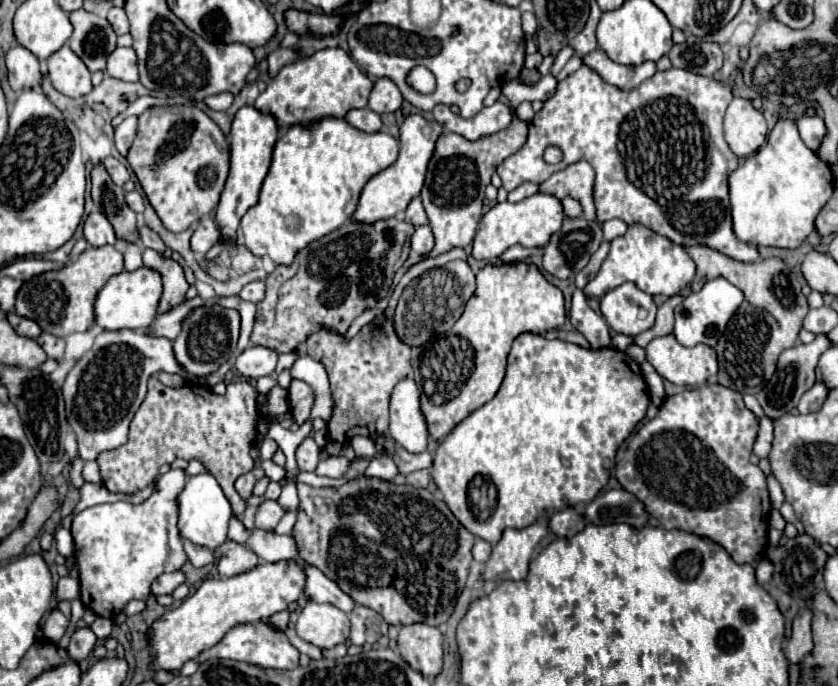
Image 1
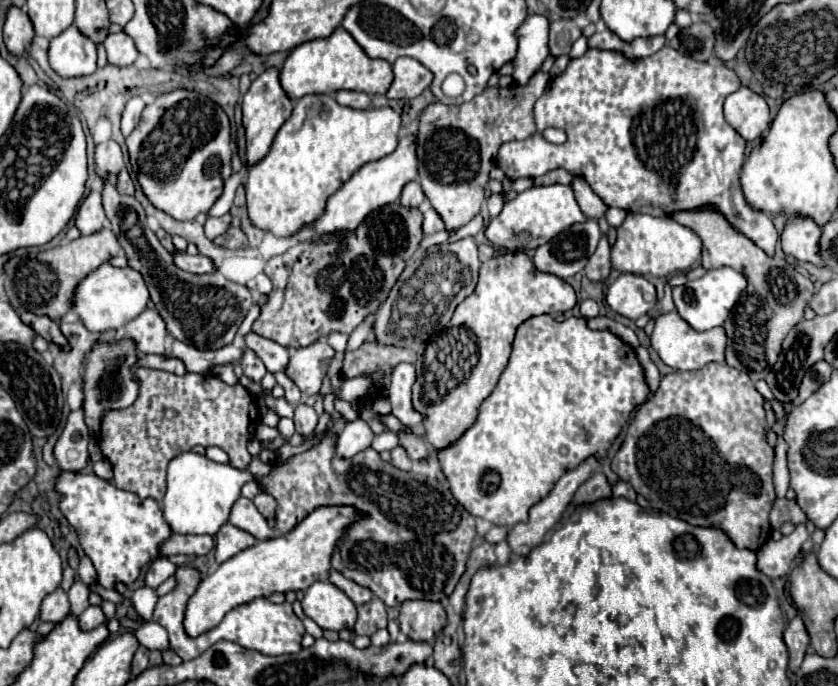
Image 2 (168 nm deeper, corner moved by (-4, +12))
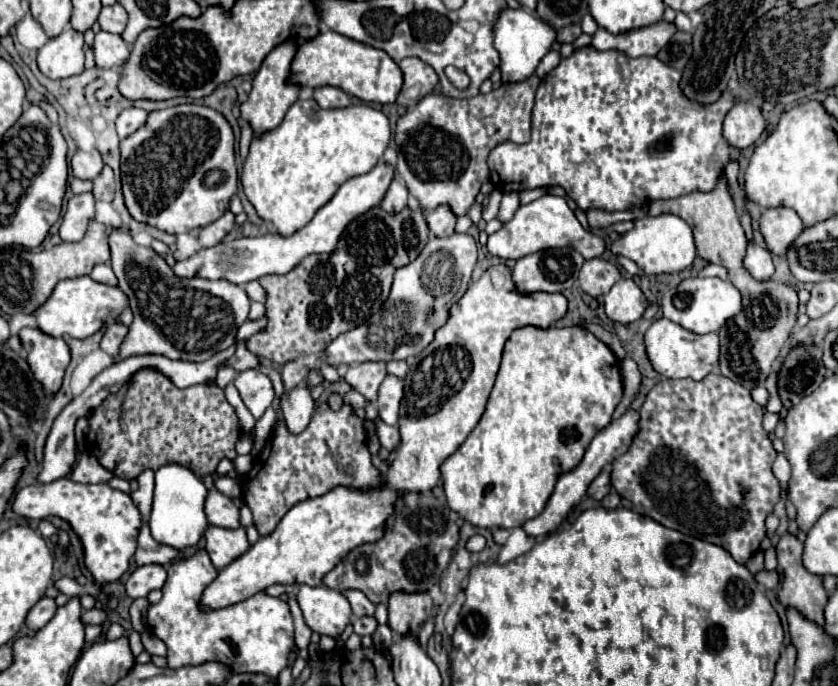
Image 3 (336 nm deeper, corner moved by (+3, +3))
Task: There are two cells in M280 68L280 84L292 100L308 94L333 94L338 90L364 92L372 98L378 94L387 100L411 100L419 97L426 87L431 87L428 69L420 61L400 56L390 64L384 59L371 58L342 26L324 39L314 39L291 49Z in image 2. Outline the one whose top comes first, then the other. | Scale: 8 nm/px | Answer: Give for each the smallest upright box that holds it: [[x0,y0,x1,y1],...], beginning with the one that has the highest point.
[[280,26,394,100],[385,56,428,100]]

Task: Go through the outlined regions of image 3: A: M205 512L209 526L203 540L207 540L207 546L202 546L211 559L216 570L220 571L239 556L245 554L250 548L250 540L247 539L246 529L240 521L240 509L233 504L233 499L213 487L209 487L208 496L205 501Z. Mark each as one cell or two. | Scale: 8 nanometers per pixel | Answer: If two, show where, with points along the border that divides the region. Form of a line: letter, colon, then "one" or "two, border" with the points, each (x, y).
A: two, border (209, 525), (230, 528), (242, 527)

